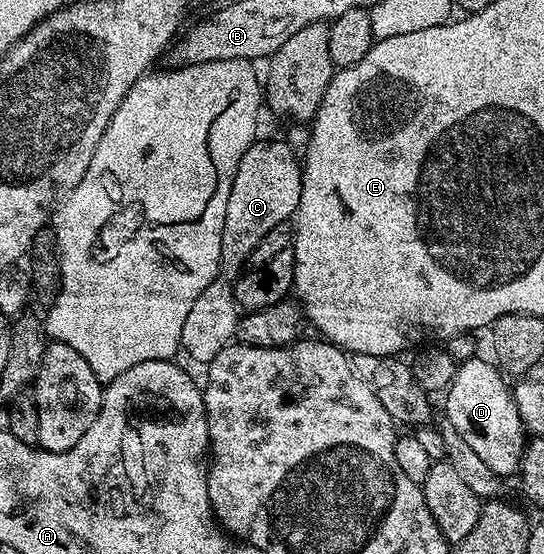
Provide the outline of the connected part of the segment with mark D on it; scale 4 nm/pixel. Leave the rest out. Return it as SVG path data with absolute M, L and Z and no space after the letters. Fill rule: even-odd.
M475 357L456 368L453 383L445 391L445 417L453 423L453 427L457 427L457 435L461 435L461 439L477 451L478 457L493 467L500 477L507 479L510 473L511 476L518 474L523 458L525 430L508 378L490 360L487 361Z

